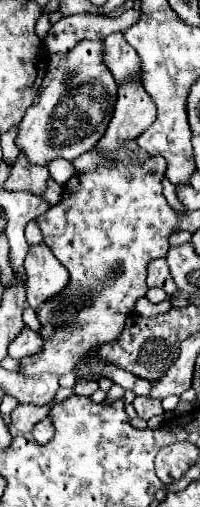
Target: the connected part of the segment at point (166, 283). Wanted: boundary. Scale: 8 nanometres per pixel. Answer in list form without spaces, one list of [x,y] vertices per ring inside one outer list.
[[[158,258],[158,260],[152,260],[148,264],[148,286],[150,288],[162,288],[168,296],[176,294],[176,284],[168,272],[168,264],[166,264],[166,258]]]

